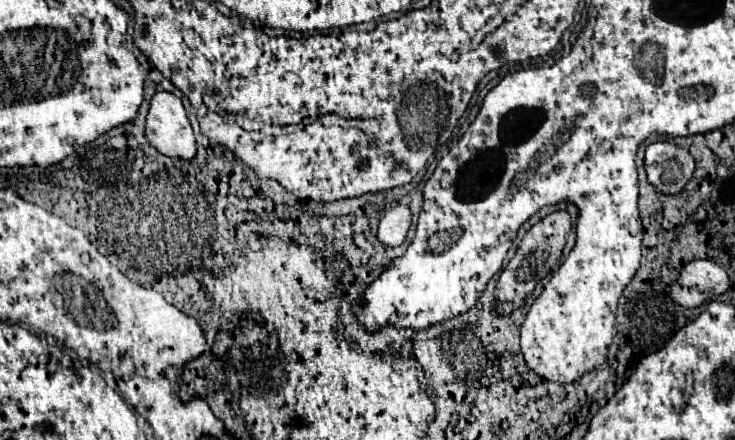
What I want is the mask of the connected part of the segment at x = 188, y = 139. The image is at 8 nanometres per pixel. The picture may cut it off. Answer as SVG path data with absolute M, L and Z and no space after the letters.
M155 92L151 98L145 136L157 152L171 158L195 156L195 136L181 98L171 92Z

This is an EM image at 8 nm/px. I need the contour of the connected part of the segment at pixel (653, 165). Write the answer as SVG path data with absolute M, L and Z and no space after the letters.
M653 142L645 152L647 180L663 194L677 194L691 180L695 160L689 150L671 142Z

